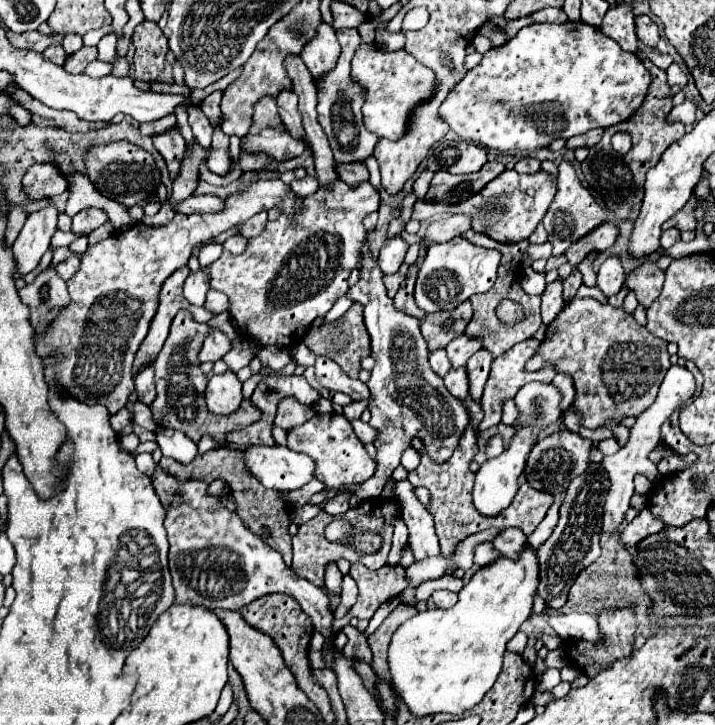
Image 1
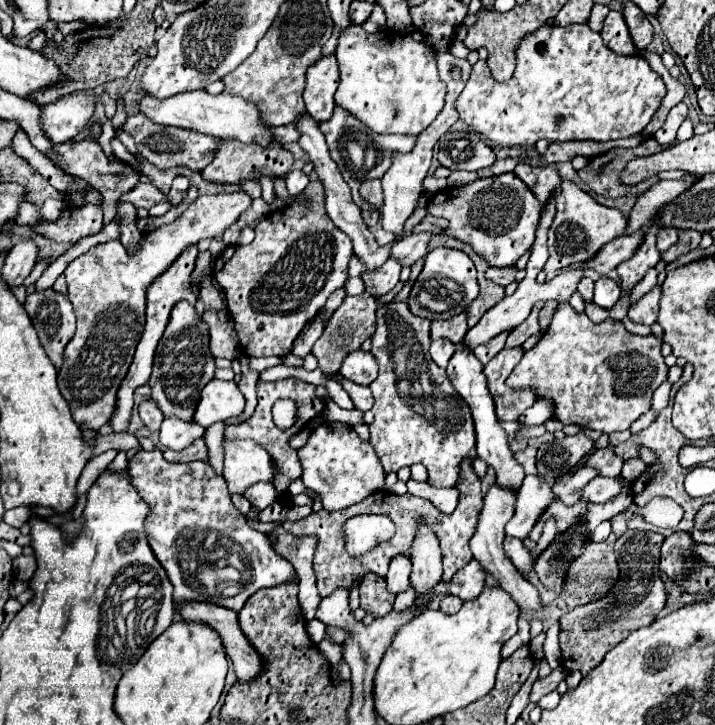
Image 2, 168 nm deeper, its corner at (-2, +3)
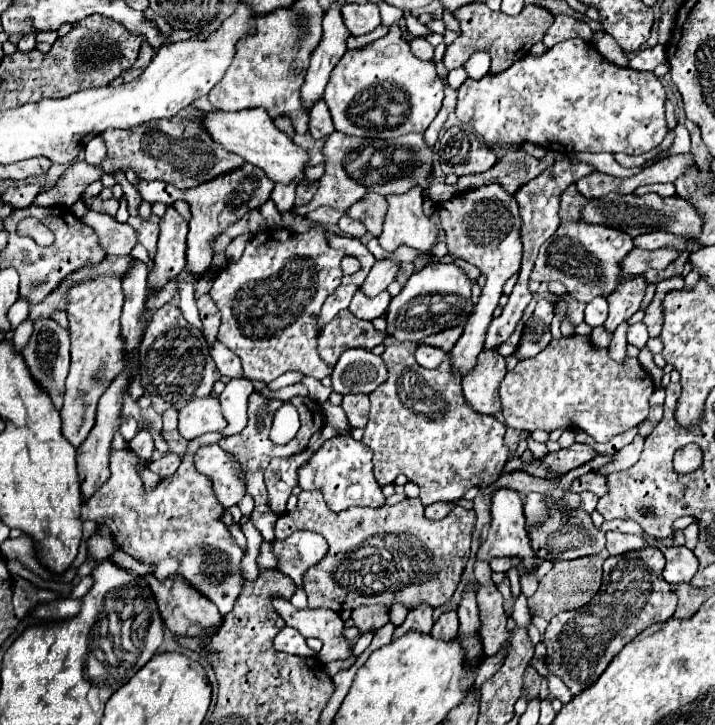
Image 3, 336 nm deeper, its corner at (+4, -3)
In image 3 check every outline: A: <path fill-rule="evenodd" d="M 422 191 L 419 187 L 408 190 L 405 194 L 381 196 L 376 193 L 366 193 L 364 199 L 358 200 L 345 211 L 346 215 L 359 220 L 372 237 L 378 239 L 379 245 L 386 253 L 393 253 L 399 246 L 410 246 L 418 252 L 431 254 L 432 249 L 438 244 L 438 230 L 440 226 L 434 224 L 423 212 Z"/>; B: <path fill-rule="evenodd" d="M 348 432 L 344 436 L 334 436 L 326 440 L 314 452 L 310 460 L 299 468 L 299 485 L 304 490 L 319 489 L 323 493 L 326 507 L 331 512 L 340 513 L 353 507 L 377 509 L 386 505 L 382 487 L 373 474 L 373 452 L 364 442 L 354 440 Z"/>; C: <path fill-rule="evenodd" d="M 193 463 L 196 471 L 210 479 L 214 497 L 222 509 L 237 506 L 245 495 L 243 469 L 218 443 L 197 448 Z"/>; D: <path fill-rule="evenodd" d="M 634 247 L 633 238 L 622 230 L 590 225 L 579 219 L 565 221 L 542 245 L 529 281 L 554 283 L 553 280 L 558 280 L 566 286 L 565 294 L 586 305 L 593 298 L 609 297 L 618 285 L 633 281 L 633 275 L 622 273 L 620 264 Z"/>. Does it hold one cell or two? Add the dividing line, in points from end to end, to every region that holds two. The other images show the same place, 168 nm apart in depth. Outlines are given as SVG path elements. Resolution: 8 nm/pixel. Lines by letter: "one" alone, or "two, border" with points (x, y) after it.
A: two, border (386, 197), (388, 207), (384, 216), (381, 233), (377, 238)
B: one
C: one
D: one

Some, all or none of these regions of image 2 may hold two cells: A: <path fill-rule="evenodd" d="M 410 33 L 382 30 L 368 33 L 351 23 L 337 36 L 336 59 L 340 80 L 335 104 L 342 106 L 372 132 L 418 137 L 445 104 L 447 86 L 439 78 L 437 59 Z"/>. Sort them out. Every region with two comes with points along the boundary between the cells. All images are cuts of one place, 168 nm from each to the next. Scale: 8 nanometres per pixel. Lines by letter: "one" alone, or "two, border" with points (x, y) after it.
A: one

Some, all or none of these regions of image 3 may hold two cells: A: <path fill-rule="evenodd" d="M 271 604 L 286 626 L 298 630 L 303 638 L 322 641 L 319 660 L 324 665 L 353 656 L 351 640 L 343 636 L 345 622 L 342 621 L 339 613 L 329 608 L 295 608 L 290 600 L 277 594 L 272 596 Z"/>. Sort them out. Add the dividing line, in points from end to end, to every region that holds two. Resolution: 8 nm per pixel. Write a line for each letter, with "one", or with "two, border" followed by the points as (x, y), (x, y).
A: one

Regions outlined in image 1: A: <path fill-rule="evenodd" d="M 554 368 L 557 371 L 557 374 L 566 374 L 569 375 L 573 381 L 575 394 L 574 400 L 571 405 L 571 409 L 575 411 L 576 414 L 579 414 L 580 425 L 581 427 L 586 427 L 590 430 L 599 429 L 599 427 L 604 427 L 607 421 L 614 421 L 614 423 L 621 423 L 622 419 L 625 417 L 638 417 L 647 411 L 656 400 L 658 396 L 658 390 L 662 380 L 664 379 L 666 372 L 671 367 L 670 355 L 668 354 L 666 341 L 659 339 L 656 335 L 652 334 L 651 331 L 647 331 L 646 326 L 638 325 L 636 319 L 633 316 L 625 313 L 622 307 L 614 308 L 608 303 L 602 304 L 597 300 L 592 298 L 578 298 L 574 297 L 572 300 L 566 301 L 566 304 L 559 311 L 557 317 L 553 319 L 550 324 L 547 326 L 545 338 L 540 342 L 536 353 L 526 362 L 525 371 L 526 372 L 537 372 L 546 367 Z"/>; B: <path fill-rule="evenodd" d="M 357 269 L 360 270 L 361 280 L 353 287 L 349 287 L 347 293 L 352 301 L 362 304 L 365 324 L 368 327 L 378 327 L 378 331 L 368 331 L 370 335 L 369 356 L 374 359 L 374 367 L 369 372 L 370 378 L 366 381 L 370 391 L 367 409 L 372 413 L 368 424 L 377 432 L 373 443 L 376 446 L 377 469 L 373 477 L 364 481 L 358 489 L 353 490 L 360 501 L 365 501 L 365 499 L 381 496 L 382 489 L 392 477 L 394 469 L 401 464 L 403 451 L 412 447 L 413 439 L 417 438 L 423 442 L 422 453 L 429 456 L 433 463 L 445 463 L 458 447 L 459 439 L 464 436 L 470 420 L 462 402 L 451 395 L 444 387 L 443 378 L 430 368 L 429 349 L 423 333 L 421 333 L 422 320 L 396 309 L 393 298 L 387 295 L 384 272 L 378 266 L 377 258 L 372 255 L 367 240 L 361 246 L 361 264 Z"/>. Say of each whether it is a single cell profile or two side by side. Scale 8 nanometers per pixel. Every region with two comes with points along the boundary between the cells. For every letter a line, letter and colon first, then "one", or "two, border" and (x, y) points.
A: one
B: one

